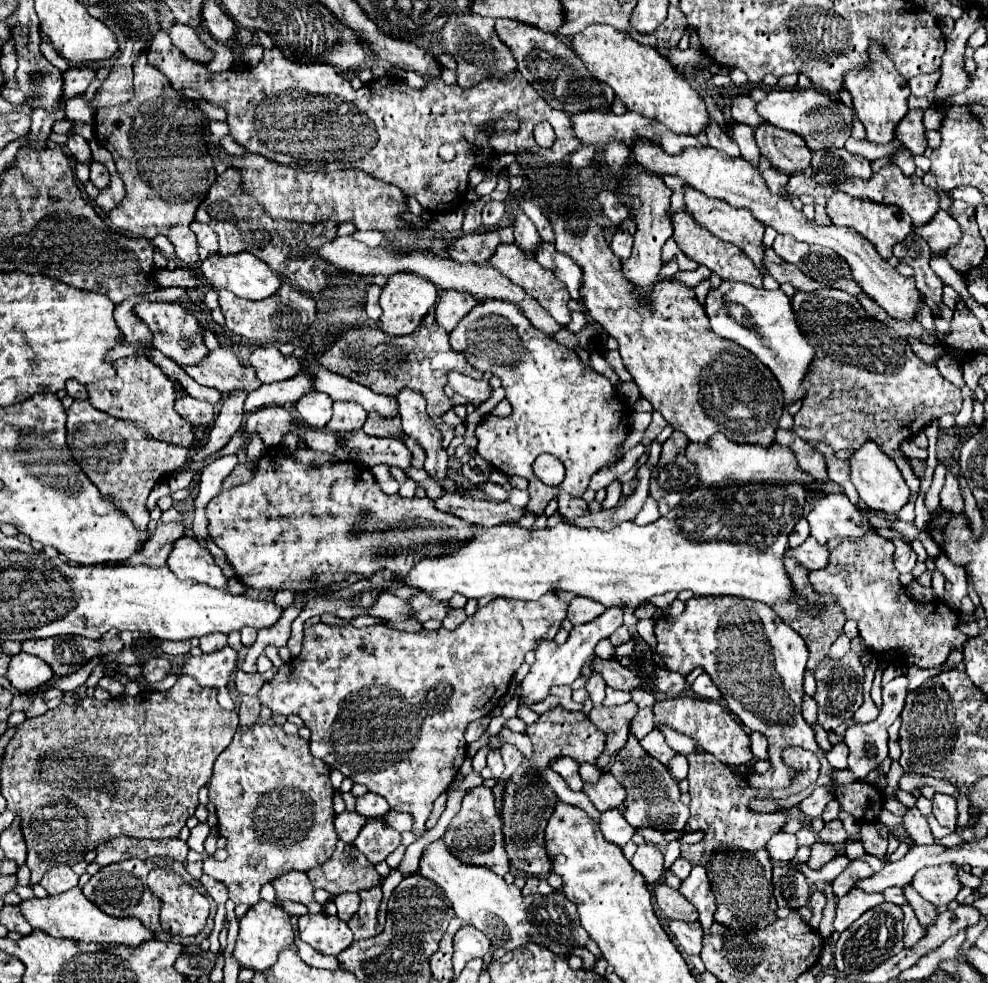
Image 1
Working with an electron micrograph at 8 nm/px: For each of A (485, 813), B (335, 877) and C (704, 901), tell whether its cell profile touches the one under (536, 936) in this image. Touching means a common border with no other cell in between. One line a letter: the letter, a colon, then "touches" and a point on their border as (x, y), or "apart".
A: touches (469, 863)
B: apart
C: apart

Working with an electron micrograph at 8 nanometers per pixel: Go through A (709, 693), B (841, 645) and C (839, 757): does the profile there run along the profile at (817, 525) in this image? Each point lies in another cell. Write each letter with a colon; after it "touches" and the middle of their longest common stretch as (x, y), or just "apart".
A: apart
B: apart
C: apart

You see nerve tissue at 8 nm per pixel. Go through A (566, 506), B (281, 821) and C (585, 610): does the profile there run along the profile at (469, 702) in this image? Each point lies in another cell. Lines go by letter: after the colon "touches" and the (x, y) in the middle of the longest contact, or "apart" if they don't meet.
A: apart
B: touches (317, 757)
C: touches (566, 609)

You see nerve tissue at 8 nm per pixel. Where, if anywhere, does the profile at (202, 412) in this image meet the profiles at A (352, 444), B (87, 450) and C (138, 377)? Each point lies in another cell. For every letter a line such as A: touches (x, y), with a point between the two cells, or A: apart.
A: apart
B: touches (200, 423)
C: touches (178, 413)

